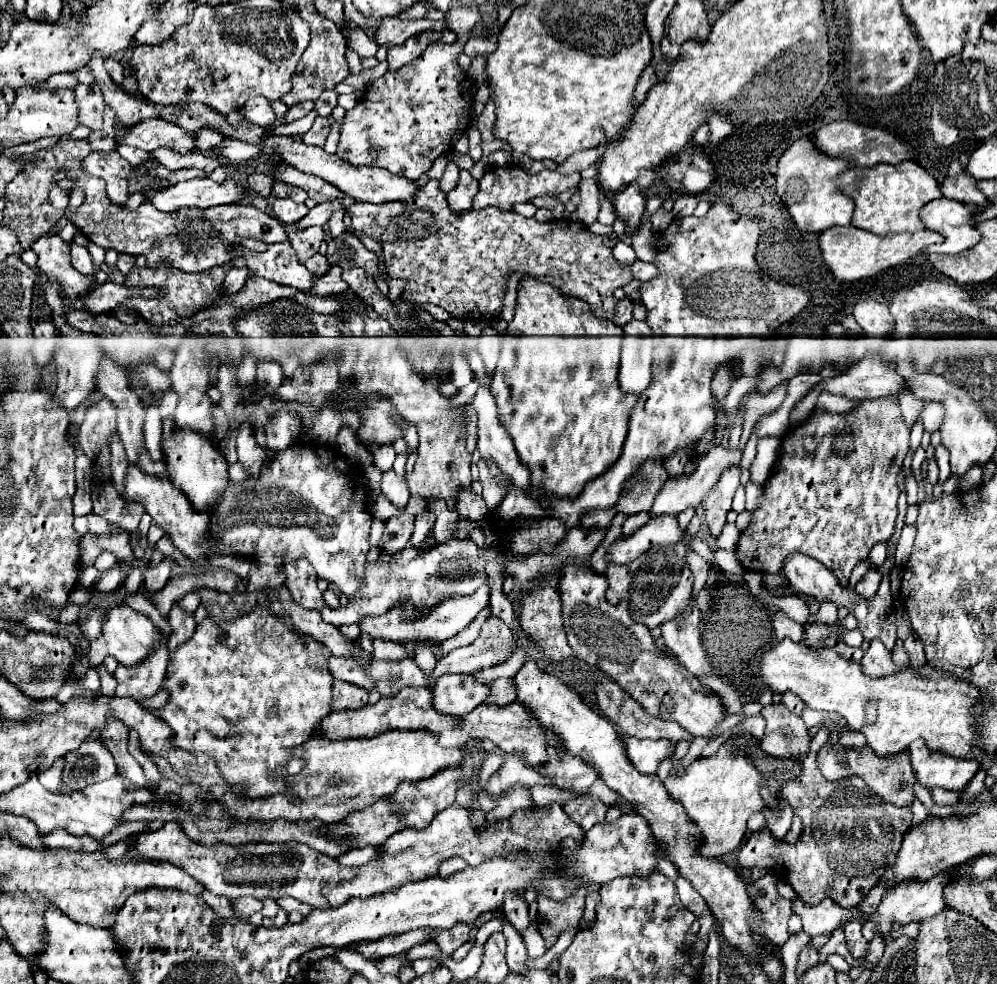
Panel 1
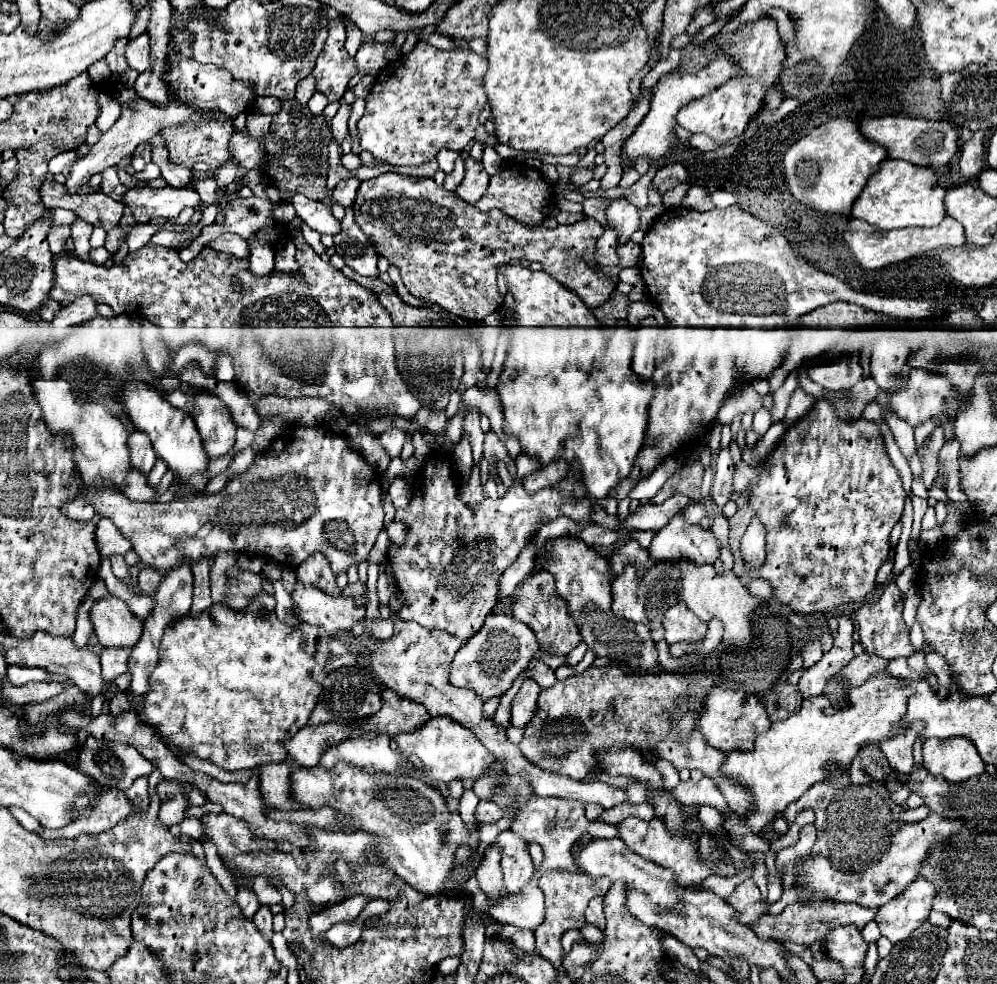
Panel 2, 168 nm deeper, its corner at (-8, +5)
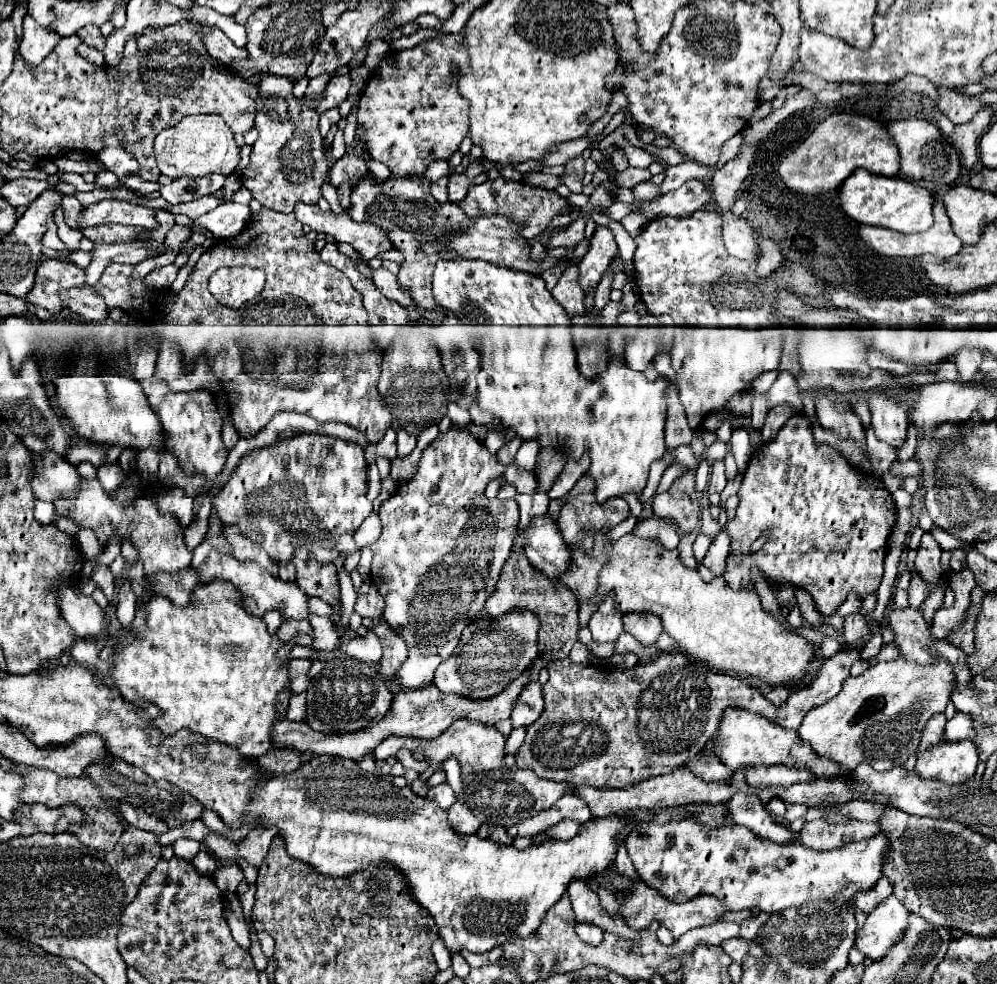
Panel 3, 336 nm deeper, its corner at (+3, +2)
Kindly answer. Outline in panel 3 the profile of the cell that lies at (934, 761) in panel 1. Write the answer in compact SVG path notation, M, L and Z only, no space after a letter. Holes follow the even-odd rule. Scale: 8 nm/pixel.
M971 741L939 743L917 757L915 771L923 779L937 779L957 785L975 775L979 763L977 747Z

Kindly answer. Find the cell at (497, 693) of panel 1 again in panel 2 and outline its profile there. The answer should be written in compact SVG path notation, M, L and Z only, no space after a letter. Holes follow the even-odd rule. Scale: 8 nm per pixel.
M526 680L522 684L522 688L518 690L518 694L514 696L514 702L512 702L512 726L524 728L536 716L540 690L542 688L534 680Z

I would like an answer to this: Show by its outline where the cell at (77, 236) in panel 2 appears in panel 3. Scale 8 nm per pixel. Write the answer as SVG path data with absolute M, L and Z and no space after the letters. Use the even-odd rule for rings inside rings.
M65 195L65 201L61 203L61 207L63 207L63 211L65 211L65 223L71 227L71 229L75 229L79 223L79 215L81 215L81 203L77 201L77 197L75 195Z

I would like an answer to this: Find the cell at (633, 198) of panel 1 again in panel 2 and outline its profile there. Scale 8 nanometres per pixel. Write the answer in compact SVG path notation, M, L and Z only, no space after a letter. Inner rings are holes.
M620 198L606 208L606 220L618 232L618 244L626 244L630 234L640 226L640 210L626 198Z

